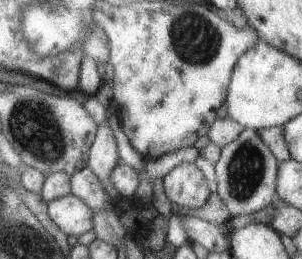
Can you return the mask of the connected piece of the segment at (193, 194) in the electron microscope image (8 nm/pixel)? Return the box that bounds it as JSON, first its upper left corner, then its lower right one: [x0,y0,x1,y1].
[162,159,211,209]

